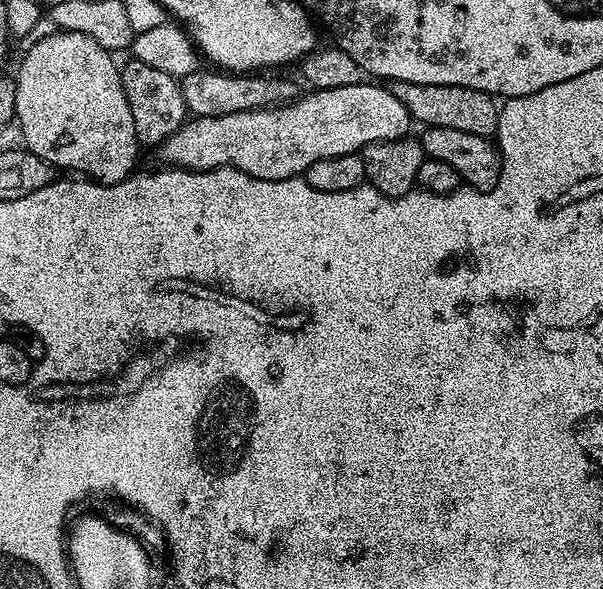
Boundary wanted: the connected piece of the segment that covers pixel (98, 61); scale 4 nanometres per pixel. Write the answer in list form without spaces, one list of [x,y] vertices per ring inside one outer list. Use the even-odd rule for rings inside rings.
[[[52,31],[48,37],[42,37],[26,54],[22,57],[22,66],[16,72],[16,126],[22,132],[21,144],[32,150],[36,155],[40,155],[40,159],[44,159],[50,165],[53,165],[55,170],[71,169],[71,174],[85,175],[87,178],[93,179],[103,185],[115,185],[126,180],[135,172],[134,164],[138,161],[138,152],[140,146],[138,144],[138,136],[136,135],[136,127],[132,123],[132,107],[128,107],[128,99],[124,95],[124,83],[122,82],[122,71],[119,62],[114,62],[115,59],[112,53],[106,50],[98,42],[94,42],[86,34]]]

